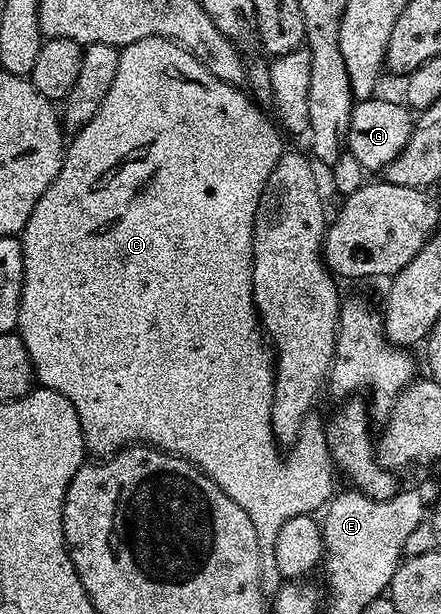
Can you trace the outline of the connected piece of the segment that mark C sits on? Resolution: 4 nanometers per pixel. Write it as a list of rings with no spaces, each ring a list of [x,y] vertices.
[[[143,38],[120,50],[118,72],[114,75],[114,84],[110,84],[110,92],[106,92],[98,112],[94,112],[94,120],[90,120],[90,124],[86,124],[71,135],[64,152],[64,163],[58,172],[58,176],[54,176],[50,188],[46,188],[46,192],[42,192],[38,204],[34,204],[34,212],[30,212],[30,220],[26,220],[24,229],[18,235],[22,244],[24,283],[22,284],[22,308],[18,308],[16,330],[20,335],[22,344],[26,344],[26,352],[32,361],[32,373],[35,381],[43,389],[57,390],[62,396],[66,396],[66,400],[70,400],[74,404],[82,424],[87,453],[92,456],[111,456],[117,450],[127,447],[129,444],[143,444],[145,446],[154,446],[156,449],[163,450],[169,454],[177,454],[178,457],[184,458],[187,462],[194,463],[205,476],[210,480],[214,480],[214,484],[218,484],[218,488],[222,488],[222,492],[226,492],[226,496],[230,496],[230,500],[234,500],[234,504],[238,504],[238,508],[242,508],[242,512],[246,512],[246,516],[250,516],[250,524],[254,524],[254,532],[258,532],[260,580],[264,584],[265,591],[275,592],[282,585],[278,564],[274,560],[274,540],[278,540],[278,531],[282,528],[282,524],[286,524],[286,520],[290,520],[293,516],[302,516],[303,514],[315,515],[317,513],[316,510],[320,512],[325,509],[329,499],[334,494],[334,488],[332,488],[334,463],[332,453],[328,447],[326,422],[325,419],[319,418],[319,413],[313,412],[304,417],[304,427],[300,429],[300,435],[296,437],[295,442],[292,443],[290,449],[285,453],[289,454],[285,456],[284,462],[280,459],[281,447],[272,434],[272,401],[274,400],[276,367],[274,365],[273,351],[266,345],[266,334],[260,325],[256,299],[252,293],[252,241],[254,240],[254,216],[258,212],[258,200],[266,188],[266,180],[270,180],[270,172],[274,172],[281,154],[285,153],[286,146],[284,146],[283,140],[280,139],[281,131],[278,129],[277,123],[271,117],[268,119],[250,99],[244,98],[244,92],[243,89],[232,86],[229,82],[223,82],[218,76],[211,74],[191,52],[176,45],[171,38]]]

